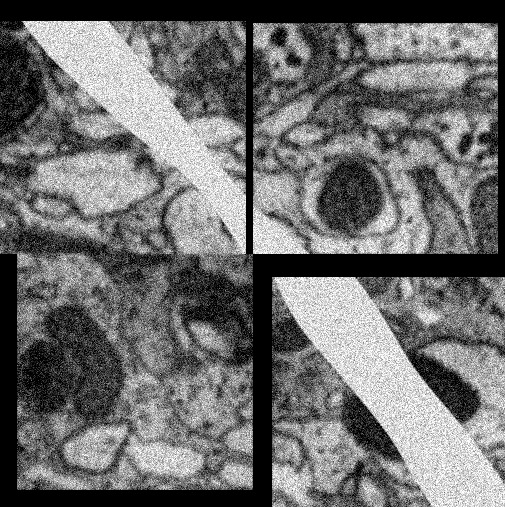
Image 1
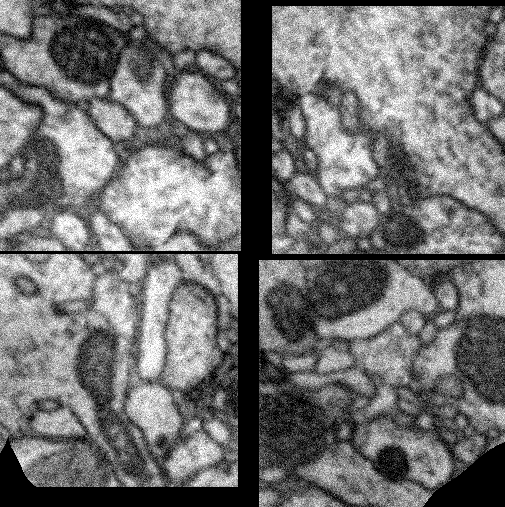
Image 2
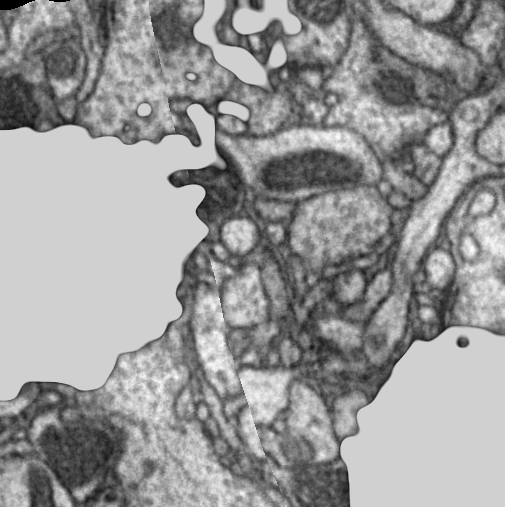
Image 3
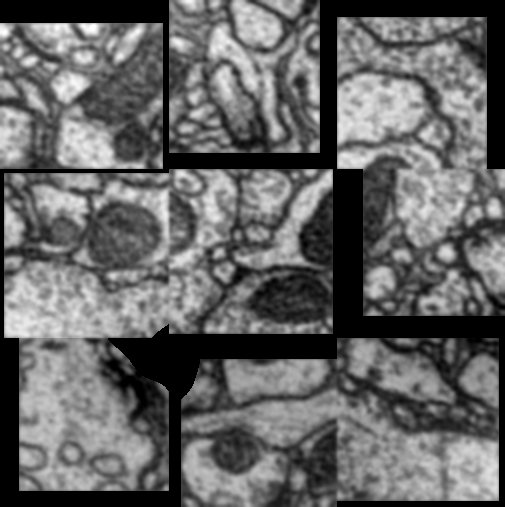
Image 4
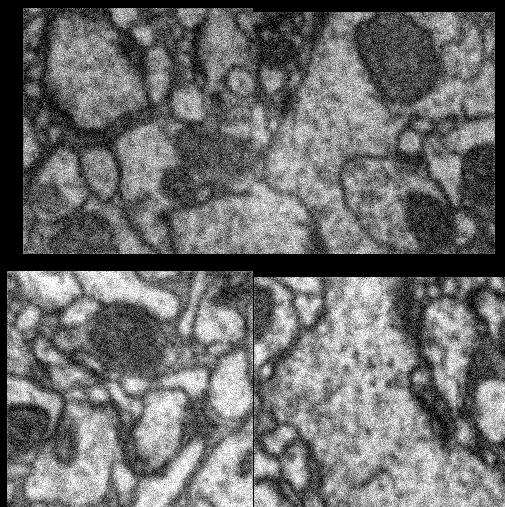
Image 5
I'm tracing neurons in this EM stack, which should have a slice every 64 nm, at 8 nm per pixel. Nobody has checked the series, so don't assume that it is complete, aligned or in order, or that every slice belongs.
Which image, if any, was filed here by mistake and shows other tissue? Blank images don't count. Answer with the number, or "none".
1

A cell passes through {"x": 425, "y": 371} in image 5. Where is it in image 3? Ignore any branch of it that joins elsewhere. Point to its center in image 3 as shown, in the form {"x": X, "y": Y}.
{"x": 186, "y": 408}

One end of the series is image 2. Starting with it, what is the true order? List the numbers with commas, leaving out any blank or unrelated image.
2, 5, 4, 3

